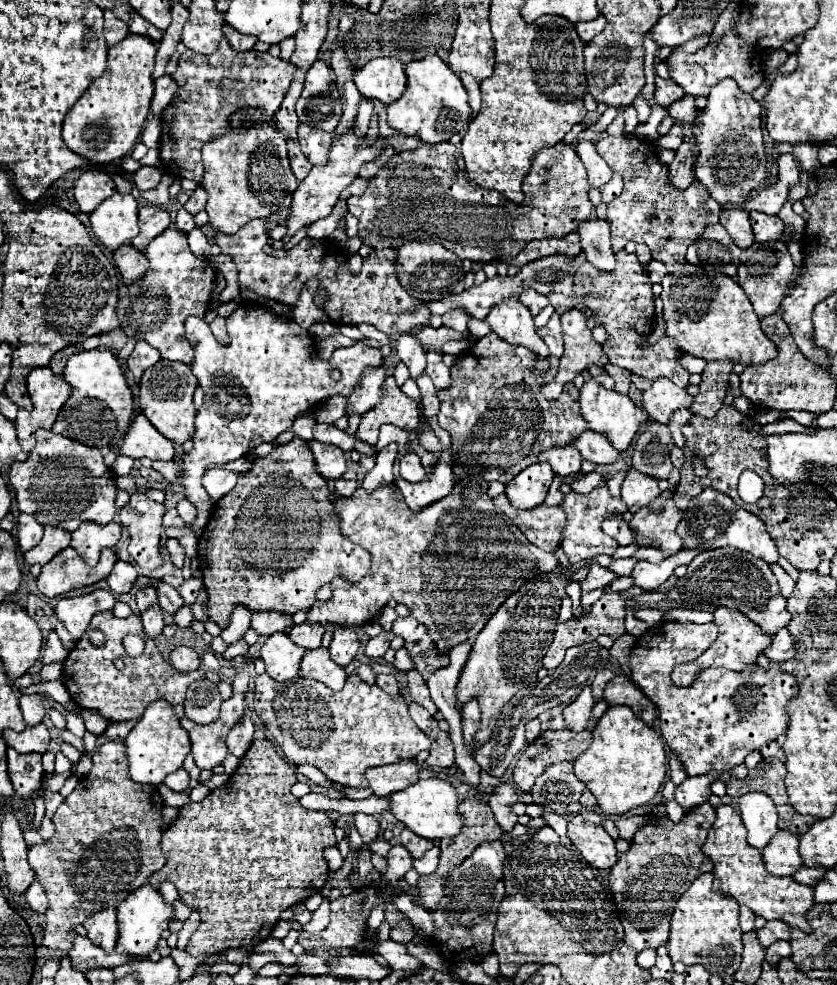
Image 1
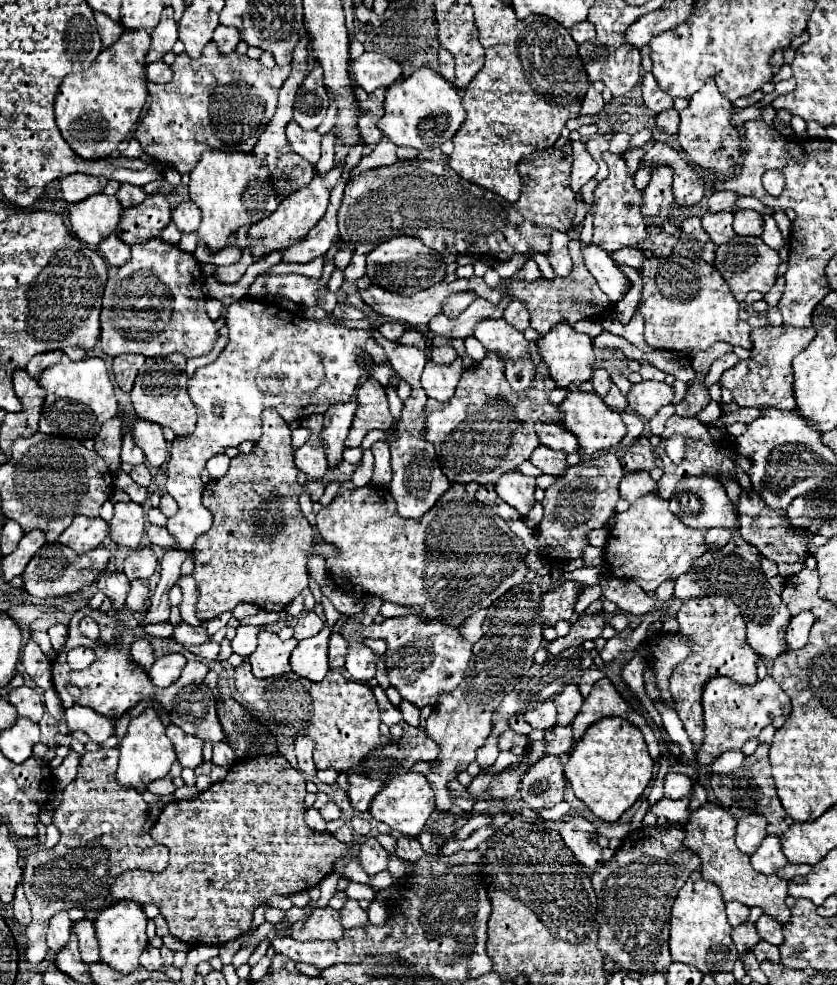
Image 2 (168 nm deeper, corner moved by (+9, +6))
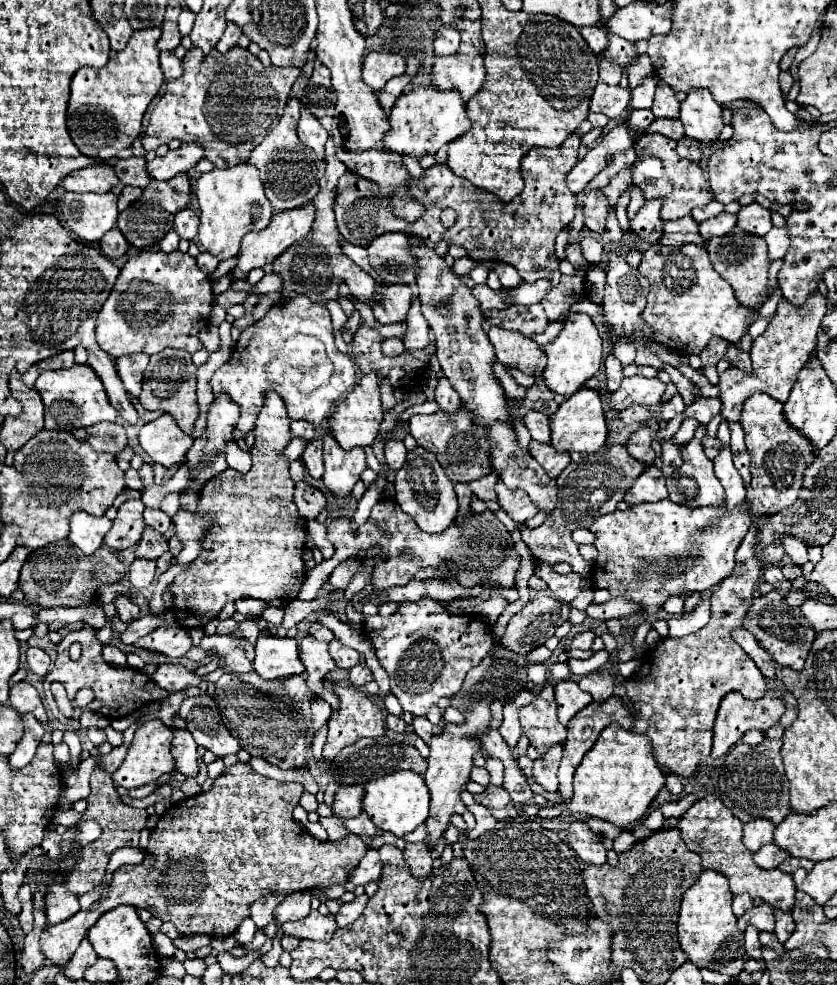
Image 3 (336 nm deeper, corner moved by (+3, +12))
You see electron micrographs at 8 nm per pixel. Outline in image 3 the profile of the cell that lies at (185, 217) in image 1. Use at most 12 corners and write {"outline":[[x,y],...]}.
{"outline":[[169,231],[159,247],[175,251],[179,245],[179,233]]}

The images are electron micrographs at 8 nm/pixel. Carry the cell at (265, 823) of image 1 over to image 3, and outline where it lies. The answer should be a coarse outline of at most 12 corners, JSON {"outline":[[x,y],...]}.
{"outline":[[237,761],[171,805],[101,897],[49,925],[65,967],[113,907],[227,937],[271,891],[345,885],[367,847],[293,819]]}

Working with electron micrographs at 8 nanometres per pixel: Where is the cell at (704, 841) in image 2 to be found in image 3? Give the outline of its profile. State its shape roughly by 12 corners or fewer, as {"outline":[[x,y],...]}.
{"outline":[[717,795],[679,819],[687,847],[733,895],[793,909],[793,877],[755,865],[743,823]]}

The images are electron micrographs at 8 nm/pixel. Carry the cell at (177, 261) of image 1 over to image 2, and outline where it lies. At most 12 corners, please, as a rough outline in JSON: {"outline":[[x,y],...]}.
{"outline":[[131,245],[107,281],[101,351],[207,355],[191,253]]}

